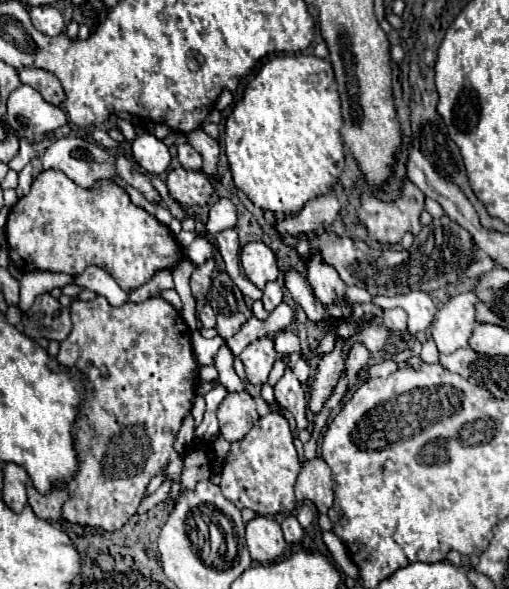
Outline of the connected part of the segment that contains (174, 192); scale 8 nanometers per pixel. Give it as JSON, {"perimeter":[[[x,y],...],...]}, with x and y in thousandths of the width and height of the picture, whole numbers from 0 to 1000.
{"perimeter":[[[363,285],[332,289],[324,312],[336,336],[344,336],[360,350],[403,350],[418,326],[415,309],[399,292],[379,292]]]}

